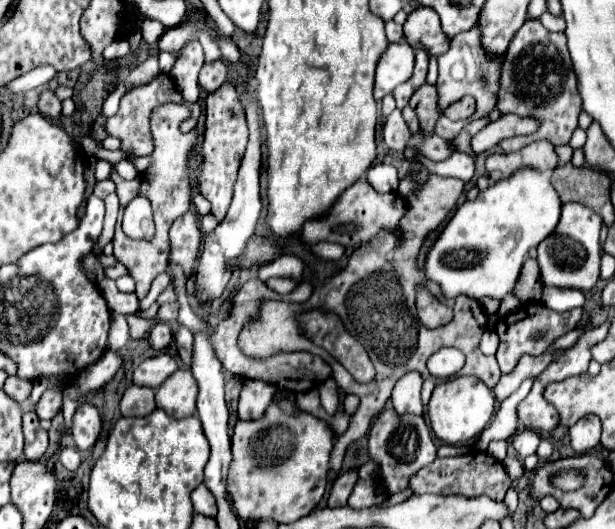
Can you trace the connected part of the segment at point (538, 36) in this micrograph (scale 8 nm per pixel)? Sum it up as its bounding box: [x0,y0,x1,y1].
[496,20,582,152]

